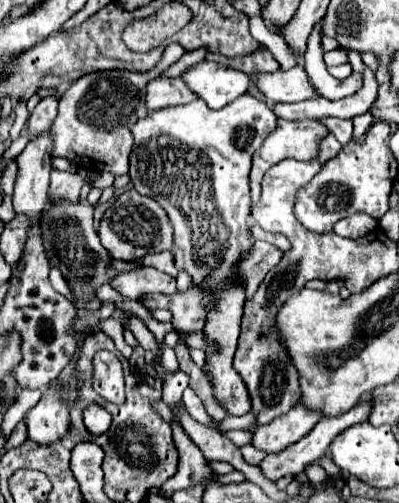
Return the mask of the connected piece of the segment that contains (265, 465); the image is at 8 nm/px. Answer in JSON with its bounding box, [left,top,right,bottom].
[259,399,373,481]

